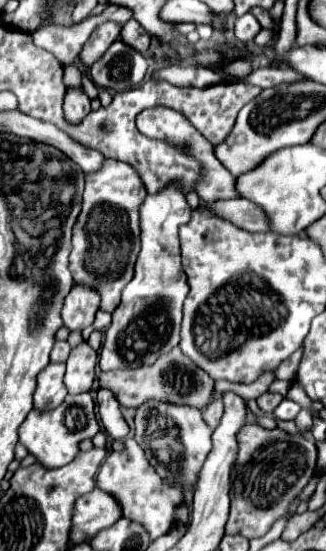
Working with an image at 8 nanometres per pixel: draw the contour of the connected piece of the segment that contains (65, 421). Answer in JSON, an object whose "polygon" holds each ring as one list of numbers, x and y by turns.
{"polygon":[[79,393,79,395,67,395,67,401,63,401,57,409,51,411,31,411,25,417,25,423,21,423,19,427,19,443,29,451,29,455,35,457,35,461,39,465,43,465,45,469,55,469,61,465,67,465,69,461,73,461,79,453,79,443,87,437,95,437,99,433,99,423,95,417,95,403,93,397,89,393]]}

